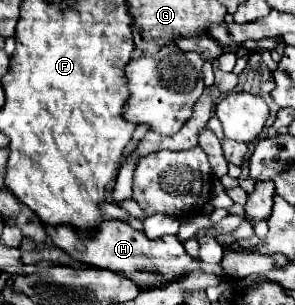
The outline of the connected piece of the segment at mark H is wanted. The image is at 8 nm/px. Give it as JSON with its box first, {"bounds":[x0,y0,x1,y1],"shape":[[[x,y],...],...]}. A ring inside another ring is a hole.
{"bounds":[45,220,197,288],"shape":[[[105,220],[103,224],[99,224],[99,232],[95,232],[87,240],[79,240],[71,226],[57,226],[57,228],[47,226],[45,230],[51,236],[53,244],[65,250],[73,260],[89,266],[97,266],[97,268],[125,272],[125,276],[131,280],[137,280],[141,288],[153,288],[157,284],[171,282],[185,272],[197,270],[195,260],[185,252],[177,236],[163,236],[159,240],[149,240],[141,230],[135,230],[129,224],[119,220]],[[131,272],[137,272],[137,274],[131,274]],[[141,274],[159,274],[159,276],[141,276]]]}

